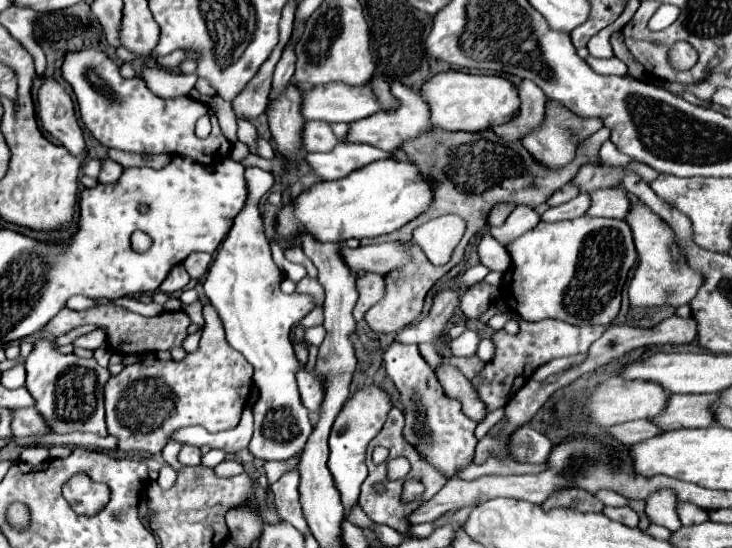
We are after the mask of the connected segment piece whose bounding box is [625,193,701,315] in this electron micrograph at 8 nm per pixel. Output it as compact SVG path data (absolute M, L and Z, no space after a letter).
M627 193L631 201L631 209L625 217L633 231L633 239L637 239L637 251L639 251L639 265L635 269L635 275L629 283L629 305L633 309L633 315L645 315L649 309L657 307L681 307L691 301L697 293L697 285L701 285L701 279L695 277L693 269L685 265L685 257L681 257L679 245L675 243L673 231L661 217L657 217L639 197L633 193Z

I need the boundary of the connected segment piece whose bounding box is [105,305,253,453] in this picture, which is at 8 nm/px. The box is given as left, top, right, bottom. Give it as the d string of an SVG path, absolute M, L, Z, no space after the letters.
M213 305L203 307L203 317L205 317L205 327L201 333L201 345L195 353L189 353L183 361L159 361L159 359L139 361L127 365L119 375L109 377L109 381L105 383L107 429L111 435L119 439L121 451L143 449L149 453L159 453L169 441L169 435L173 431L189 425L201 425L211 433L233 429L233 425L237 425L241 409L245 407L245 401L251 391L253 367L245 361L245 357L241 357L241 353L229 347L221 319L213 309Z

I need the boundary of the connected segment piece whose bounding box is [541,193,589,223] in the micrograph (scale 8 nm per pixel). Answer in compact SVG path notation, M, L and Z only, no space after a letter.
M579 193L577 197L573 197L571 201L567 201L567 203L563 203L563 205L549 207L549 209L541 215L541 221L555 223L555 221L565 221L565 219L575 219L575 217L583 215L587 209L589 209L589 197L585 197L585 195Z

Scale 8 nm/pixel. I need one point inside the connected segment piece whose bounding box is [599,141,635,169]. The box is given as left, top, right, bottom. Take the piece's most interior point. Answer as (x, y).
(609, 155)

